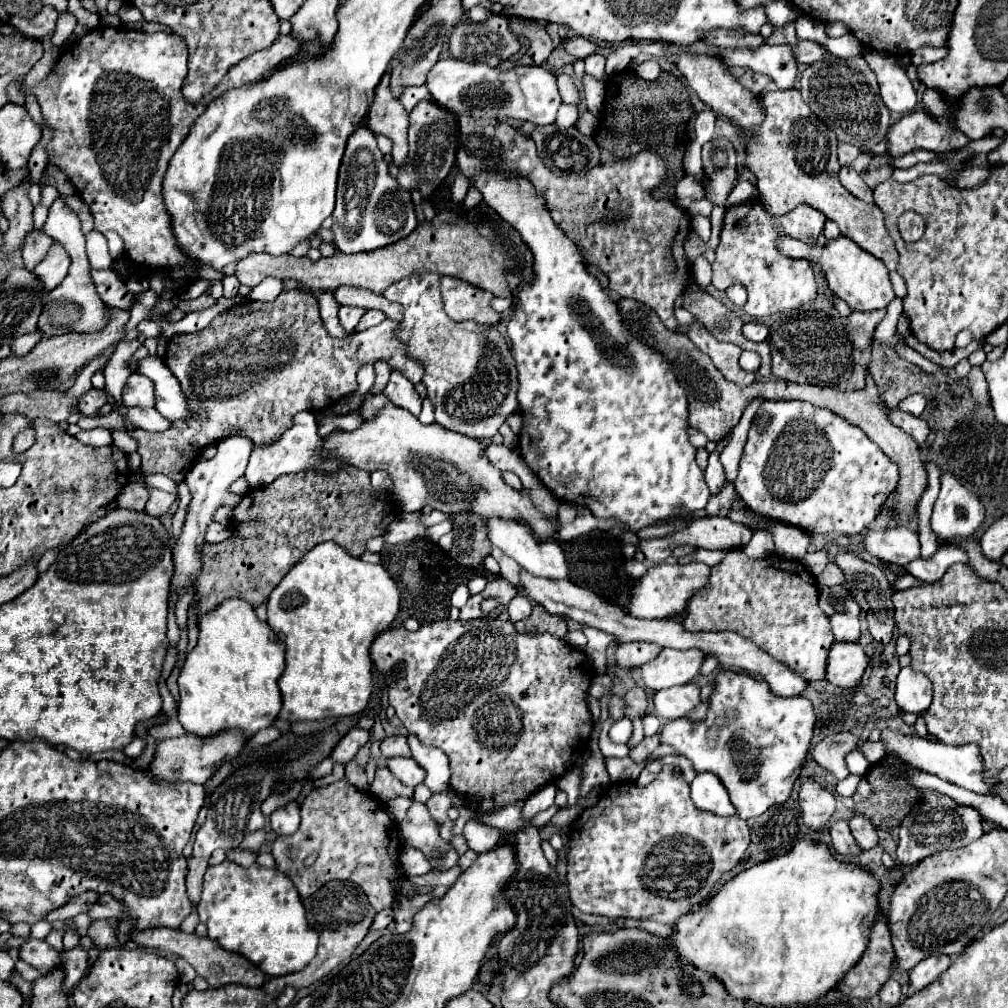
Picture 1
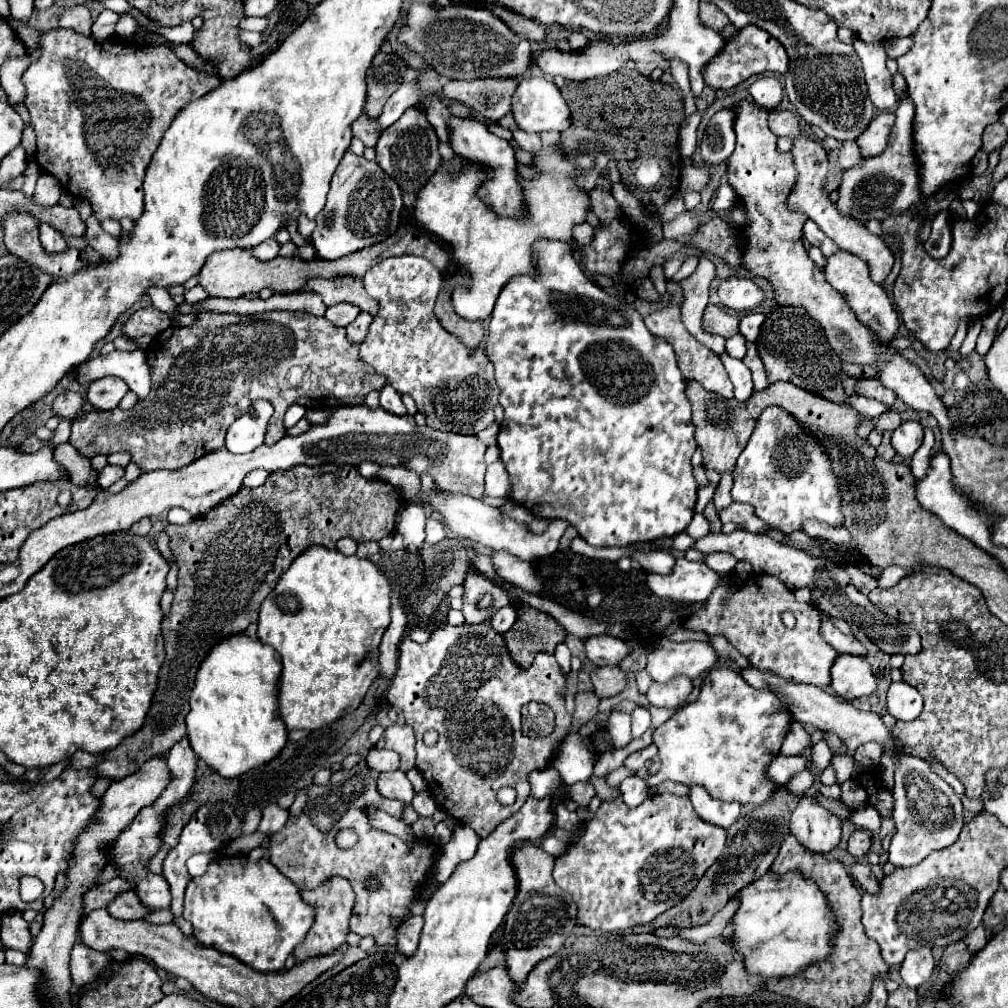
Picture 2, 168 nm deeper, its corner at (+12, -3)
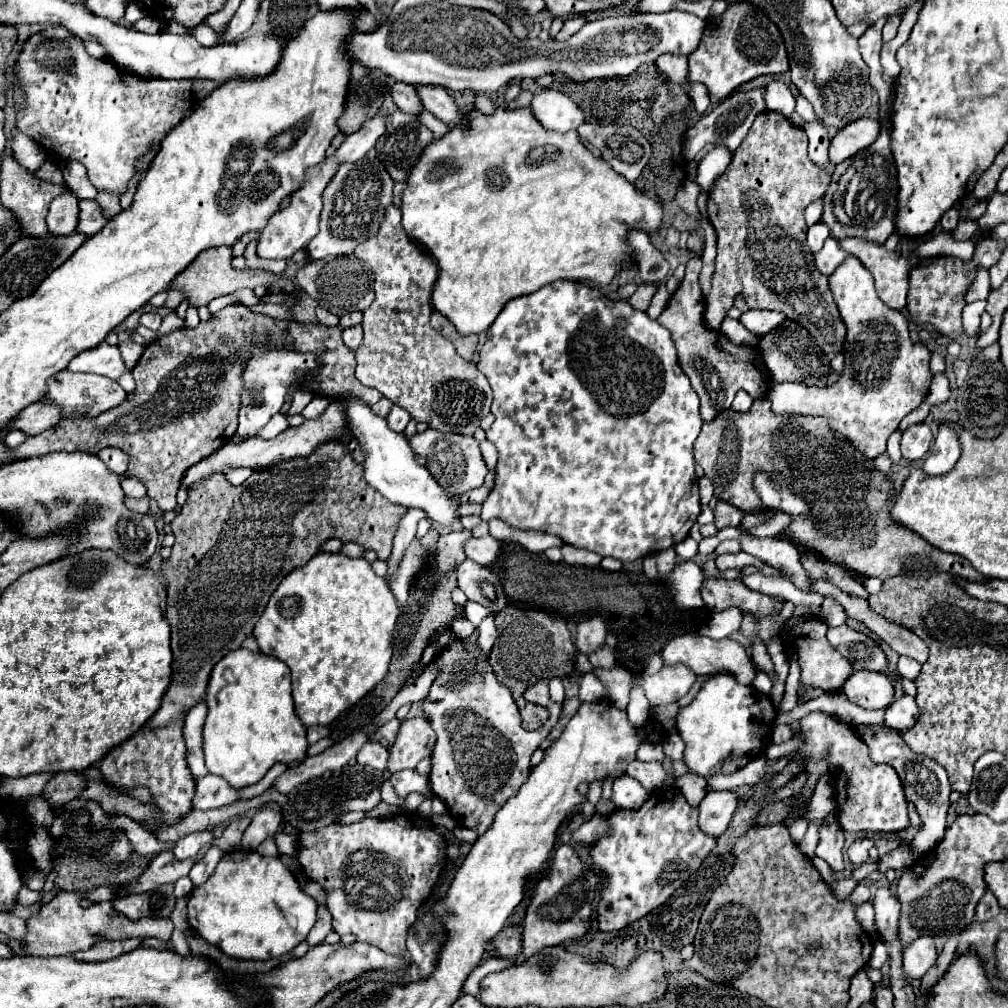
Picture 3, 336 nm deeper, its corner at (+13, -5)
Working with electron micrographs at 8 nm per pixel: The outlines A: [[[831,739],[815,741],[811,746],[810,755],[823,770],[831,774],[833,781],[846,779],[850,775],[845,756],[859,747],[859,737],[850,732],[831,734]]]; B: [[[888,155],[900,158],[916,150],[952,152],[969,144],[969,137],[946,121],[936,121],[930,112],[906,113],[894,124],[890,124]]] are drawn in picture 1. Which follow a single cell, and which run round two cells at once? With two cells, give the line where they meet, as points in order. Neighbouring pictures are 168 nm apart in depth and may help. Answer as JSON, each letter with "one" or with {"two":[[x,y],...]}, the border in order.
{"A":"one","B":"one"}

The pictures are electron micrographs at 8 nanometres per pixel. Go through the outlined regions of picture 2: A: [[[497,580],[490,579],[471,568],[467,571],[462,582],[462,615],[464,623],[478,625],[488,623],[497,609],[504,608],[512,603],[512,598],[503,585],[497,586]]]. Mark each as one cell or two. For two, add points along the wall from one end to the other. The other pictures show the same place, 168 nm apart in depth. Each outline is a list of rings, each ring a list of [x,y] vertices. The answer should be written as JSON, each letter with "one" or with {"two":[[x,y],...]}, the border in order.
{"A":"one"}

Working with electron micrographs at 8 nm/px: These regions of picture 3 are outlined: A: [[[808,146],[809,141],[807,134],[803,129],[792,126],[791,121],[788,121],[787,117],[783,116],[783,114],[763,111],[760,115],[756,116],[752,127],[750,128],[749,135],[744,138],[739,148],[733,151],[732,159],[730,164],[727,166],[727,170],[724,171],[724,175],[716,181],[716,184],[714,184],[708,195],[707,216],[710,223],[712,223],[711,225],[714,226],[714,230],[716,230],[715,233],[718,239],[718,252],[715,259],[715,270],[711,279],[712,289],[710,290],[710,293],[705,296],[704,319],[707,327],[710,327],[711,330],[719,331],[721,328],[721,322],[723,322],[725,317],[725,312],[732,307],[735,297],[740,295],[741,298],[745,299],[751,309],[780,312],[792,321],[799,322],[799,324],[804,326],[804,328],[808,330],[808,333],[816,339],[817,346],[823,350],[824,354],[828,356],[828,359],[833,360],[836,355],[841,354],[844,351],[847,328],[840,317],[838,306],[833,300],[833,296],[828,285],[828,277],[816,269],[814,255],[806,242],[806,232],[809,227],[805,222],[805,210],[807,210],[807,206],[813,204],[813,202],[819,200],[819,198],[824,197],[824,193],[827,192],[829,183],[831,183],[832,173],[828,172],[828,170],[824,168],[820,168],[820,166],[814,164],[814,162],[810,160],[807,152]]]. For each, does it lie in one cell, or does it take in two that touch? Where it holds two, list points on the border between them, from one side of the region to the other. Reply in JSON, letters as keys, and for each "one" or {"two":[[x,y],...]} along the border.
{"A":"one"}

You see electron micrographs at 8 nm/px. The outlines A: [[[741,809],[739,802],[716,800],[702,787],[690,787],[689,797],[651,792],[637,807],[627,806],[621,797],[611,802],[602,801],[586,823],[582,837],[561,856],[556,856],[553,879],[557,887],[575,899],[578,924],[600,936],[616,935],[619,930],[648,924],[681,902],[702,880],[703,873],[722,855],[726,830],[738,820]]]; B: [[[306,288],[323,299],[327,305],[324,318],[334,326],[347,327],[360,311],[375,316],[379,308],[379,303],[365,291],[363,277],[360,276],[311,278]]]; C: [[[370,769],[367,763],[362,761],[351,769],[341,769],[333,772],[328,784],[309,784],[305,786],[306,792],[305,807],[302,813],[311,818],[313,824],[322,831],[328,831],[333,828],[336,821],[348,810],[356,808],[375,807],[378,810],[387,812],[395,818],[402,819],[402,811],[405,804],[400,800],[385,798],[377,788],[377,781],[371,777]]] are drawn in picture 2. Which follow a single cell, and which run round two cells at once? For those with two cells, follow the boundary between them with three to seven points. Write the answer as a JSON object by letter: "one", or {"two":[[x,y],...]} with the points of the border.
{"A":{"two":[[689,797],[688,799],[694,811],[701,819],[720,826],[725,831]]},"B":{"two":[[327,307],[335,303],[348,302],[360,310]]},"C":"one"}

